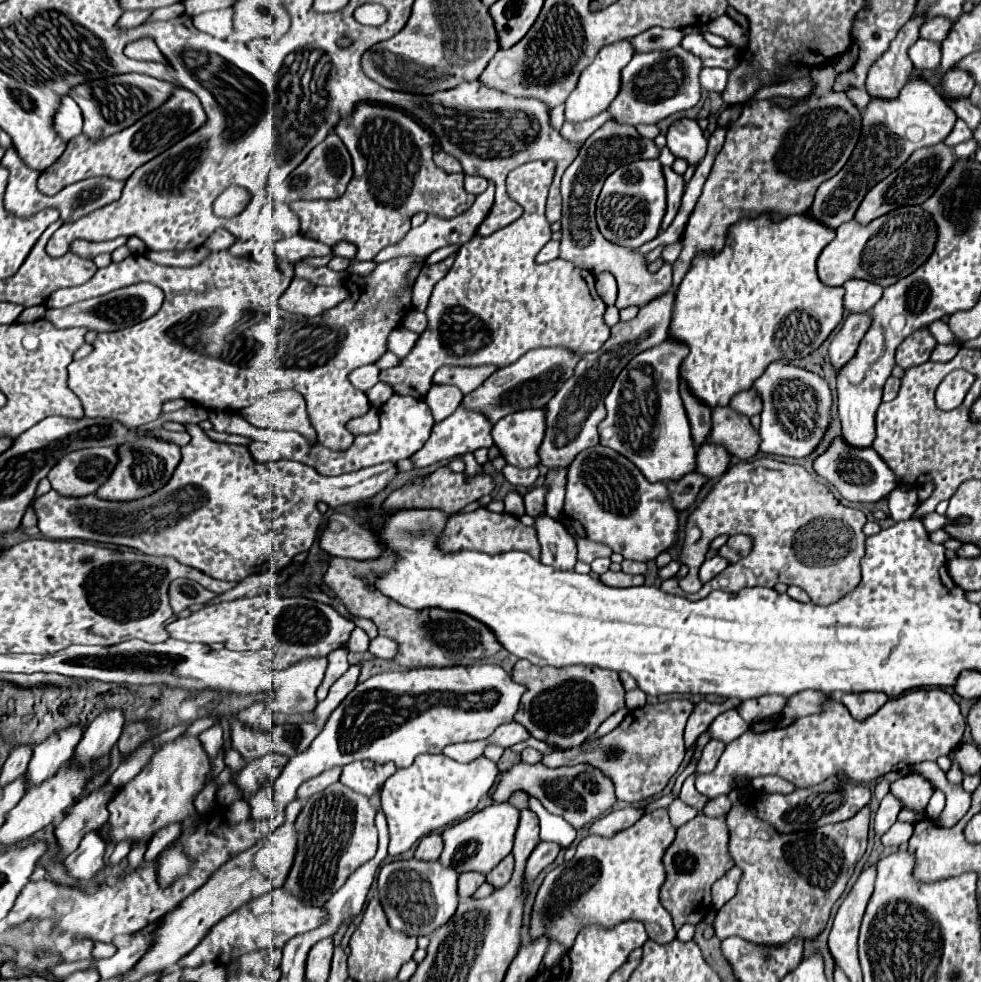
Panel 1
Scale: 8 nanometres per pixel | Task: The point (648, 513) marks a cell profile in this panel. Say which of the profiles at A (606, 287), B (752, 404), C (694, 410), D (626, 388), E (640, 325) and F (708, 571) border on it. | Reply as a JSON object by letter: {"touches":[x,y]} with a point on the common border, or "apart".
{"A":"apart","B":"apart","C":"apart","D":{"touches":[632,463]},"E":{"touches":[581,451]},"F":"apart"}

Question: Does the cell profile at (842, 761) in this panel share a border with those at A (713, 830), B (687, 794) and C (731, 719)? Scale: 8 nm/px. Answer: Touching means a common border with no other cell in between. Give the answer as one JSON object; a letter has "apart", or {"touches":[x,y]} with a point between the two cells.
{"A":"apart","B":{"touches":[696,788]},"C":{"touches":[738,736]}}

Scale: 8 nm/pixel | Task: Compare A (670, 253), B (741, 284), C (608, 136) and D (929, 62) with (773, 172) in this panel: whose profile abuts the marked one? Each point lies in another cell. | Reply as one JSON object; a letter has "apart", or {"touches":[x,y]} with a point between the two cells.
{"A":{"touches":[680,251]},"B":{"touches":[726,236]},"C":{"touches":[671,275]},"D":"apart"}

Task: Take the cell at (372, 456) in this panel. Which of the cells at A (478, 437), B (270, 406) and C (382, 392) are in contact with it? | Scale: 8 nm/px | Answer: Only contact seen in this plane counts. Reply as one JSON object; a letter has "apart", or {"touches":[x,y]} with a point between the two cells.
{"A":{"touches":[424,442]},"B":{"touches":[306,437]},"C":{"touches":[386,401]}}

